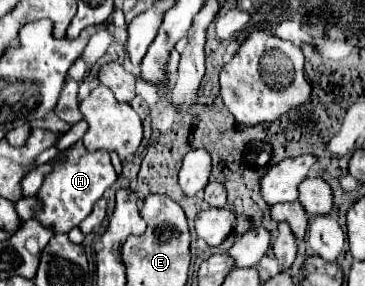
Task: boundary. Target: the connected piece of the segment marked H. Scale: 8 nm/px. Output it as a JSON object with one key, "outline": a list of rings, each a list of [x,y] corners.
{"outline":[[[81,141],[75,143],[71,147],[71,151],[67,153],[65,161],[55,165],[53,173],[45,177],[45,183],[37,193],[43,201],[43,209],[37,215],[37,219],[43,225],[53,223],[55,233],[69,233],[73,227],[77,227],[91,213],[93,205],[103,197],[105,189],[115,183],[115,179],[117,179],[117,175],[115,175],[115,169],[113,169],[111,161],[109,161],[107,151],[89,153],[81,145]]]}

